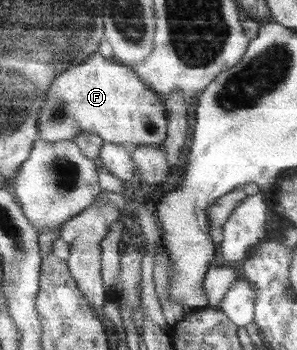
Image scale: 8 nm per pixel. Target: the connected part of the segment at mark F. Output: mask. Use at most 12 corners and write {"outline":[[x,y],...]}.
{"outline":[[96,52],[56,78],[38,123],[132,149],[164,144],[165,100]]}

